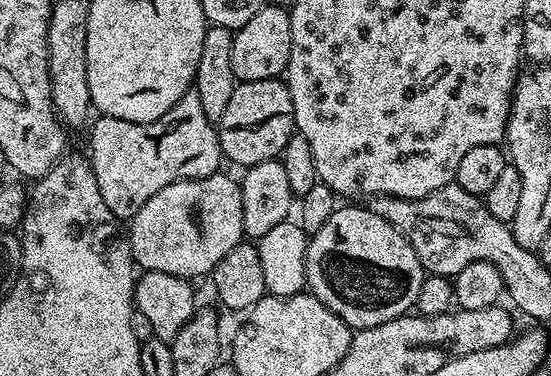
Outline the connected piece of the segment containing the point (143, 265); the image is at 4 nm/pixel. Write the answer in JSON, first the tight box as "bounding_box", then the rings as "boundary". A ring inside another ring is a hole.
{"bounding_box":[127,170,244,280],"boundary":[[[218,170],[213,175],[207,178],[199,178],[198,180],[180,180],[177,183],[172,183],[170,186],[165,186],[159,190],[154,197],[149,198],[147,202],[140,207],[133,219],[128,221],[127,224],[127,239],[129,242],[129,250],[133,254],[134,263],[144,271],[159,272],[175,274],[176,276],[183,277],[188,280],[195,279],[195,276],[205,276],[212,273],[213,268],[223,260],[235,248],[237,244],[242,243],[244,239],[243,228],[243,204],[242,204],[242,190],[240,183],[229,176],[224,176],[224,171]]]}

